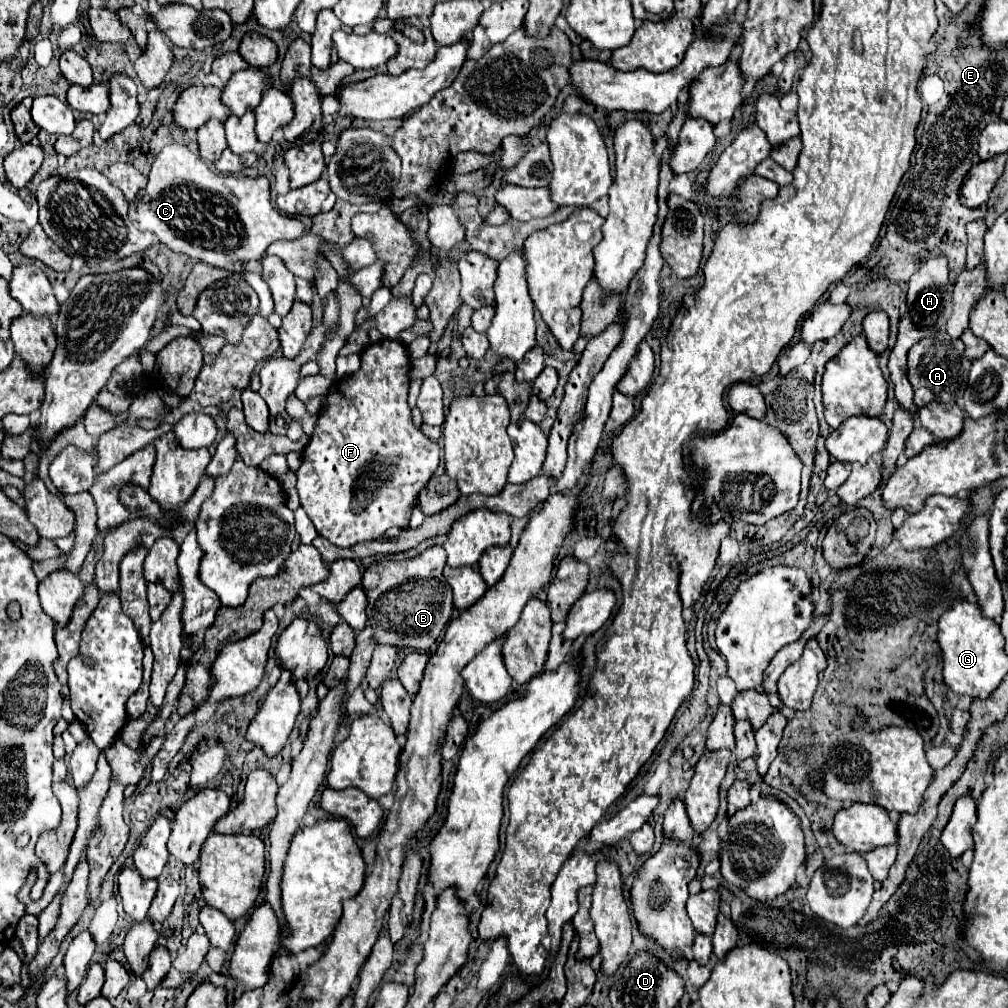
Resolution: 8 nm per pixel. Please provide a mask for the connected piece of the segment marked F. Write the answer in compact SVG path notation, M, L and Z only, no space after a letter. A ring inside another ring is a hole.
M384 339L366 347L360 359L360 369L338 379L326 393L326 405L318 415L314 435L302 451L302 465L296 471L302 509L312 519L316 531L338 547L376 541L390 527L404 529L412 509L418 505L418 493L430 483L440 463L440 445L428 439L422 427L412 421L408 405L412 361L406 345Z

